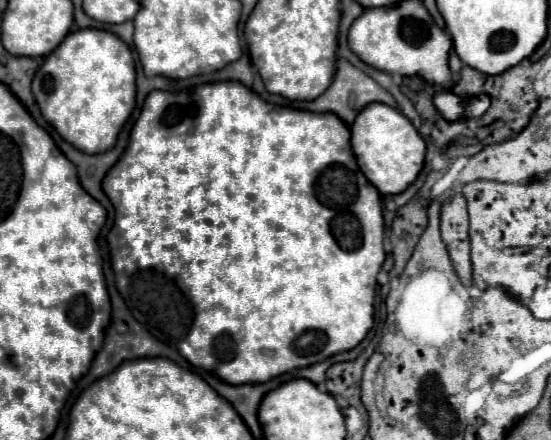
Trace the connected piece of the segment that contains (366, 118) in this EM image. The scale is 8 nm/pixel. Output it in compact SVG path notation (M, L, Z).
M368 105L352 125L352 149L358 159L362 173L382 195L398 195L418 177L424 157L426 143L414 125L394 107Z

